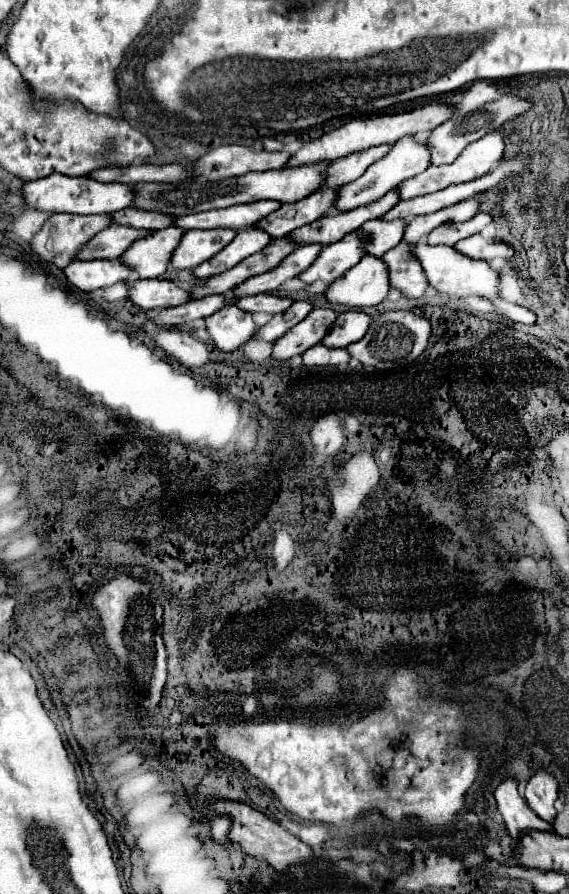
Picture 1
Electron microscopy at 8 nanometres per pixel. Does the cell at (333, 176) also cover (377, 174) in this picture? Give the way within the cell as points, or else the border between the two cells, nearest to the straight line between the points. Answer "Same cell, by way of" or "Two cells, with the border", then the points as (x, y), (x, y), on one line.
Two cells, with the border (339, 188), (361, 177), (370, 168), (370, 165), (373, 165), (390, 152), (391, 146)

